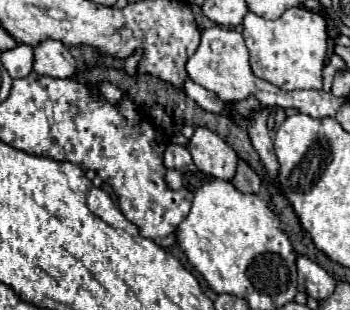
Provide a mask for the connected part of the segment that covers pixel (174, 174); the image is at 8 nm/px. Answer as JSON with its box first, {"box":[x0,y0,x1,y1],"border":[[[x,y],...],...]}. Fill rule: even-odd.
{"box":[166,170,184,190],"border":[[[168,170],[166,172],[166,182],[168,182],[168,186],[172,190],[182,188],[182,184],[184,184],[184,172],[180,172],[180,170]]]}

